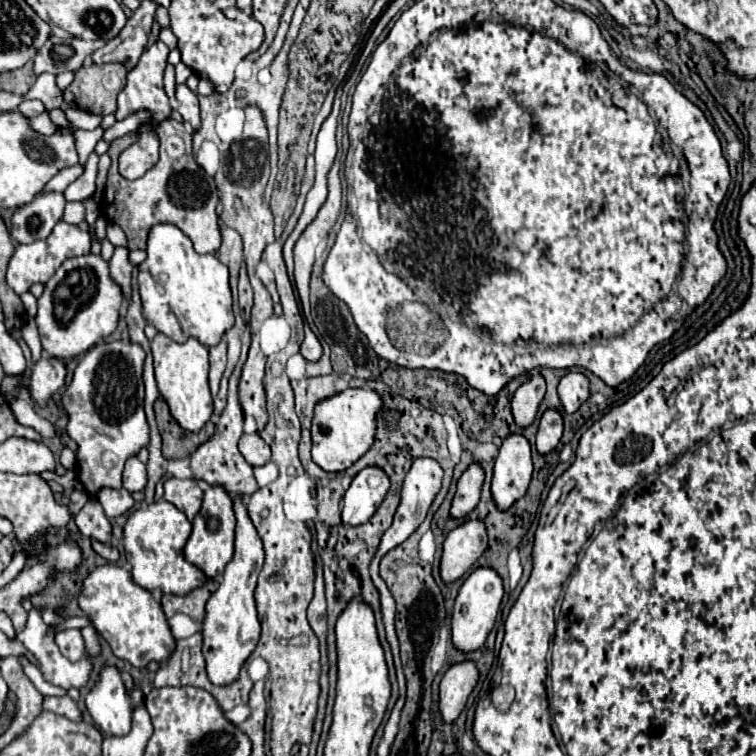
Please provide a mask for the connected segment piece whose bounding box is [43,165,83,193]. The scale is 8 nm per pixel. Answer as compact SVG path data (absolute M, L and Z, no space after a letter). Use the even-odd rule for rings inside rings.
M73 165L73 167L67 167L63 171L59 171L49 183L47 187L43 187L43 191L65 191L67 185L71 185L79 175L83 173L83 167L81 165Z

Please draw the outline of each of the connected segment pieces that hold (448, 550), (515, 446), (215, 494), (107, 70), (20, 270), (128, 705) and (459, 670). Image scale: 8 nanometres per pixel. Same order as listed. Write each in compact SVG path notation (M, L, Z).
M465 521L457 529L453 529L443 543L441 579L445 583L451 583L465 575L485 549L487 531L481 521Z
M509 435L495 459L491 481L491 497L499 511L507 511L525 495L531 473L533 461L529 441L523 435Z
M209 487L203 497L203 507L199 517L193 519L191 537L183 549L185 559L199 567L207 579L215 579L223 573L225 565L233 557L233 531L235 531L235 515L233 515L233 501L223 487Z
M119 63L89 65L75 73L73 83L63 91L65 103L73 109L95 115L109 115L117 109L117 95L127 83L127 69Z
M59 221L51 235L43 241L35 241L31 245L17 245L15 247L15 255L9 261L9 269L7 269L7 285L17 293L25 293L29 291L29 287L33 283L47 283L47 279L57 271L57 267L69 259L69 257L79 257L79 255L87 255L91 249L91 235L87 231L81 231L77 225L69 225L65 221Z
M103 665L101 667L99 679L91 687L91 691L87 693L87 699L85 699L85 707L87 707L89 715L93 717L95 725L105 735L127 735L129 729L131 729L131 713L139 705L143 705L141 685L133 683L133 687L127 689L123 679L121 679L121 671L117 667L113 667L113 665Z
M473 661L457 663L443 675L439 685L439 711L445 723L453 723L459 717L477 679L479 673Z

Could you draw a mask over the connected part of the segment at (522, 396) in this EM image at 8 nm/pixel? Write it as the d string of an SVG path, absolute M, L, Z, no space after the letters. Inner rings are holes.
M533 373L527 383L523 383L513 395L513 417L519 427L529 427L545 395L545 381L539 373Z

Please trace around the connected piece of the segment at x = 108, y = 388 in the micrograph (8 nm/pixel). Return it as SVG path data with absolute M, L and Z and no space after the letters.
M99 341L79 359L77 369L73 373L73 381L63 393L63 407L69 417L67 433L79 445L77 477L85 485L87 495L95 495L101 487L121 489L121 473L123 473L125 461L137 455L137 451L145 447L149 441L149 425L147 425L145 411L143 411L143 395L145 395L143 379L141 379L143 361L145 361L145 351L131 341L127 343L125 341L113 341L113 343Z

